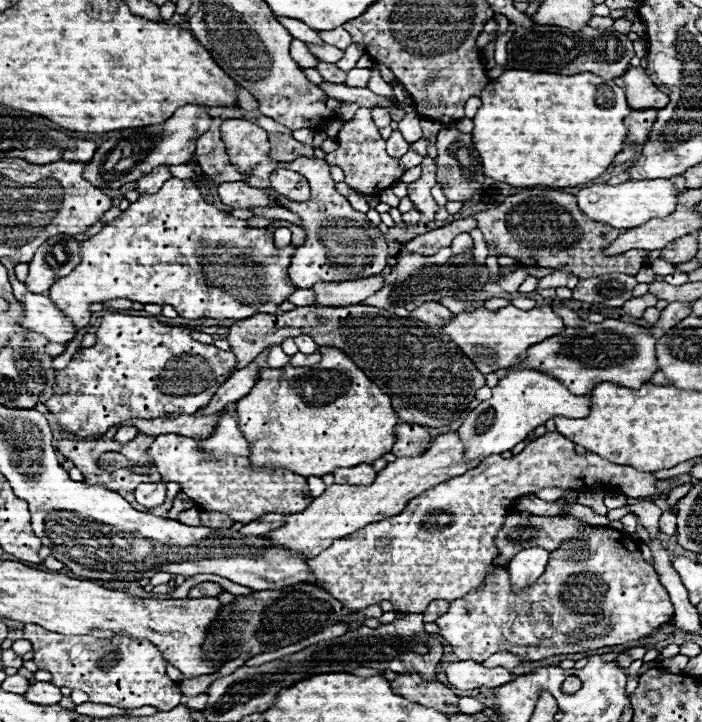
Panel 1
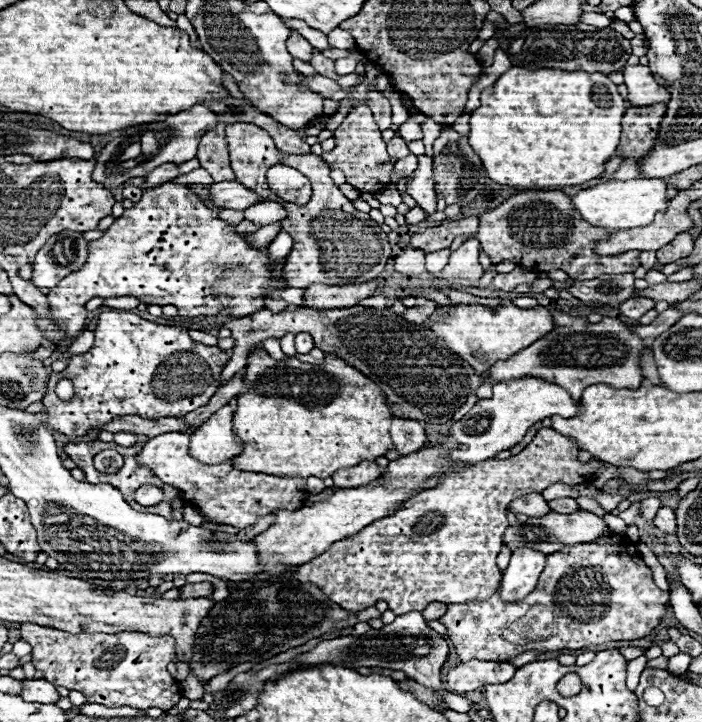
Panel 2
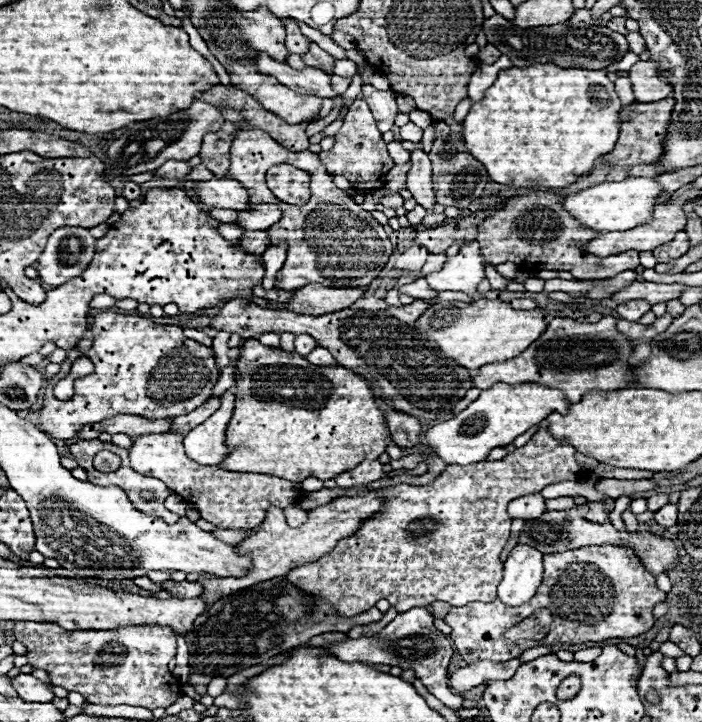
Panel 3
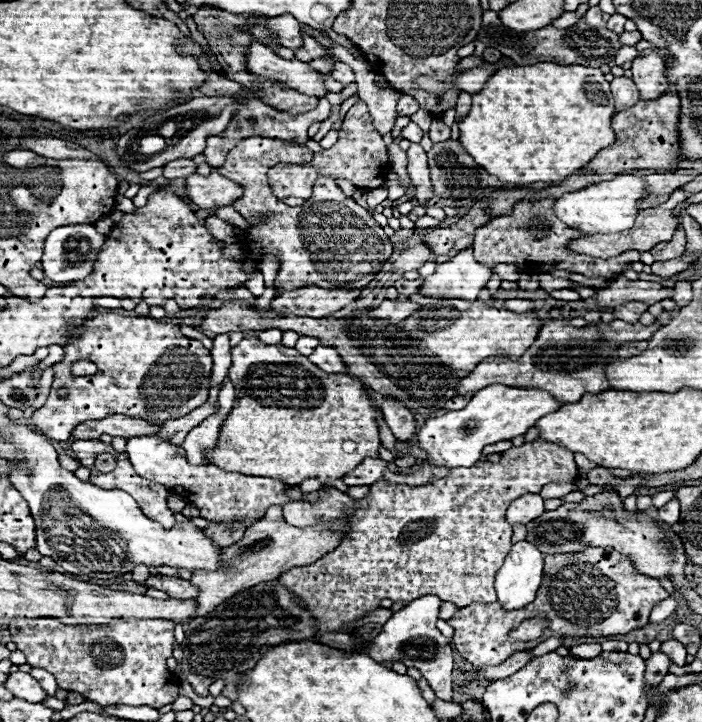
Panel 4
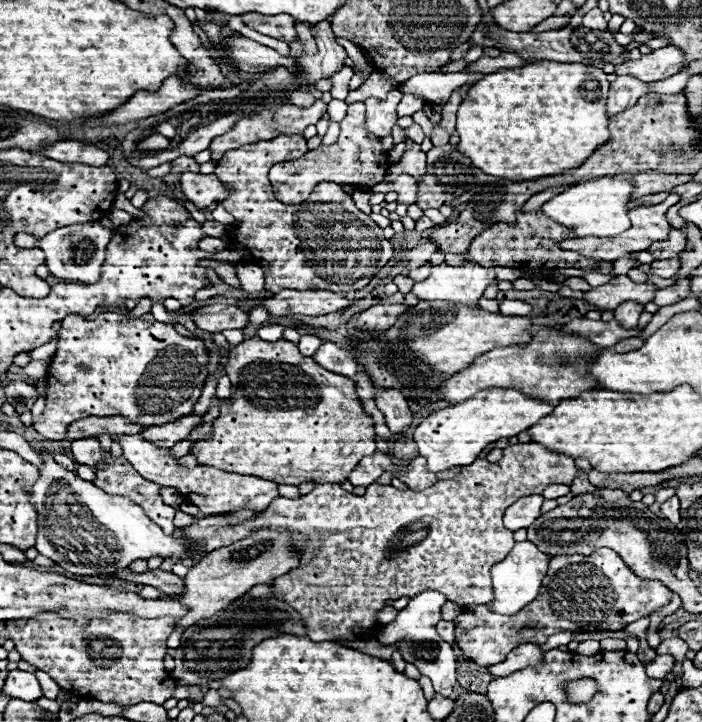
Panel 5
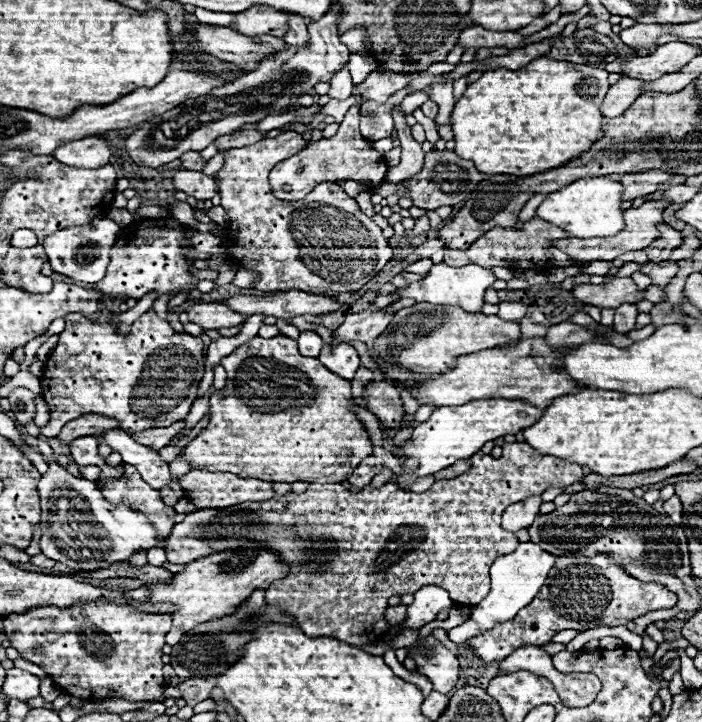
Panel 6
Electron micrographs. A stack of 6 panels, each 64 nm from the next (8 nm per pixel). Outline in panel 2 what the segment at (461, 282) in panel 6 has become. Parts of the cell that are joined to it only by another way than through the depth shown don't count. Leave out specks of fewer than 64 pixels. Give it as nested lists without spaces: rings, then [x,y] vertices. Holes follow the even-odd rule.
[[[470,238],[464,242],[456,252],[452,252],[448,266],[434,278],[434,286],[450,286],[458,280],[476,282],[482,278],[484,270],[478,264],[478,250],[480,242],[476,238]]]

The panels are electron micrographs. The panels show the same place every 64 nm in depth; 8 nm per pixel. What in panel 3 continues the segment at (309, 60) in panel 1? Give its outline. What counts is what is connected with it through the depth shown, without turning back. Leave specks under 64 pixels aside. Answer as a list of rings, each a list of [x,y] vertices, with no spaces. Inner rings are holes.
[[[286,18],[284,26],[286,26],[286,48],[288,48],[288,52],[300,54],[300,56],[306,54],[306,50],[310,46],[310,40],[300,32],[296,22],[292,18]]]

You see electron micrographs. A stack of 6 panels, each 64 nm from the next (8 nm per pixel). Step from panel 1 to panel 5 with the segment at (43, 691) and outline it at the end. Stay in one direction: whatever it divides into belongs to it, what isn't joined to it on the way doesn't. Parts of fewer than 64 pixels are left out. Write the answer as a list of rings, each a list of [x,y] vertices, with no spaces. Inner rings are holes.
[[[10,670],[10,676],[4,682],[4,692],[12,698],[24,698],[30,702],[36,702],[42,698],[42,688],[36,680],[36,676],[24,676],[22,670]]]

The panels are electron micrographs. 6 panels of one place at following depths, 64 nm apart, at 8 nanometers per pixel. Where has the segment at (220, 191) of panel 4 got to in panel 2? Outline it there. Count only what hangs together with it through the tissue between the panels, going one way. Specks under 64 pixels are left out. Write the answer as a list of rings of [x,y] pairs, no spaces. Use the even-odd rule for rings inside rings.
[[[226,180],[210,186],[212,202],[220,208],[232,208],[232,210],[246,210],[254,204],[264,202],[254,190],[248,190],[246,186],[240,186],[236,180]]]

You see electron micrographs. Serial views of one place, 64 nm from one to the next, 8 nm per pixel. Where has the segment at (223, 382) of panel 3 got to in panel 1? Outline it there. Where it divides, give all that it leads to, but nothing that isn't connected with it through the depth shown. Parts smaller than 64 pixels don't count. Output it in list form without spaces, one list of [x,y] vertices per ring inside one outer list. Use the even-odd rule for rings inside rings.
[[[302,306],[290,312],[254,314],[230,326],[226,338],[230,342],[230,350],[238,358],[238,368],[244,368],[266,348],[278,346],[280,342],[284,342],[286,338],[294,338],[296,334],[312,334],[312,340],[318,346],[334,346],[344,350],[372,382],[378,382],[380,378],[378,386],[384,394],[394,396],[392,404],[402,422],[422,424],[426,428],[440,428],[460,422],[464,416],[468,416],[466,410],[468,404],[474,400],[476,390],[482,388],[486,382],[486,374],[476,370],[476,364],[448,338],[448,334],[444,334],[444,330],[440,330],[440,326],[430,326],[416,318],[400,318],[392,310],[382,310],[374,306]]]

